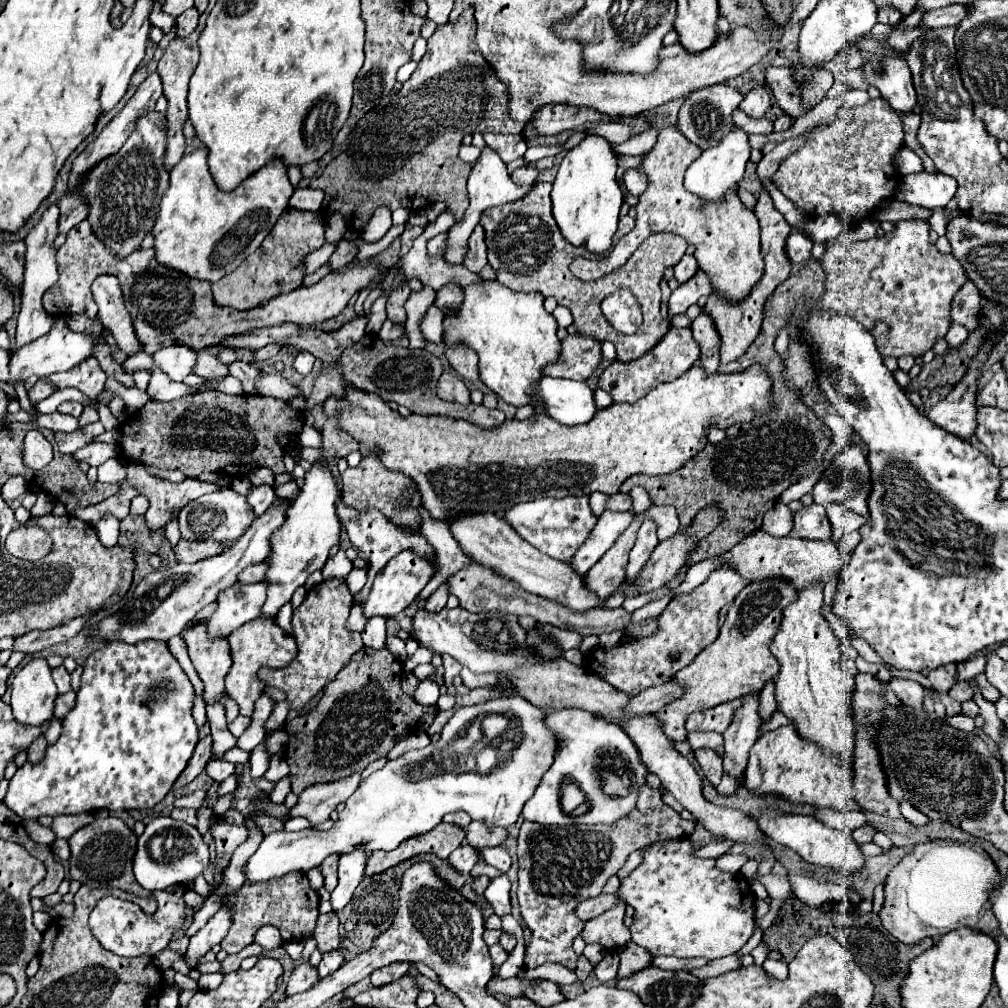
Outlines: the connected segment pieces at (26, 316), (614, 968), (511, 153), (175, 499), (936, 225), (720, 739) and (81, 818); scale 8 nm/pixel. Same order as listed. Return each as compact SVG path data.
M50 206L36 228L26 236L26 264L24 264L24 284L22 284L22 310L18 315L18 328L16 328L16 346L10 348L10 356L24 344L34 342L38 336L44 336L48 328L52 328L54 318L46 314L42 308L42 294L56 284L58 280L58 266L56 266L56 248L54 240L58 236L58 206Z
M606 952L602 962L594 968L596 976L600 982L612 982L618 972L618 954L616 952Z
M484 132L482 136L486 140L486 146L498 152L498 156L504 162L522 158L526 152L526 142L522 136L504 136L504 134L490 134L490 132Z
M128 464L128 482L134 484L144 496L150 500L150 508L146 510L146 526L150 532L164 530L164 526L180 514L180 510L192 502L194 498L210 492L220 490L216 484L200 482L194 478L186 478L180 484L154 478L146 472L140 464Z
M934 210L932 212L932 218L930 218L930 228L938 234L938 236L944 236L946 234L946 218L944 218L944 210Z
M692 732L692 734L688 734L688 742L690 742L692 750L700 750L700 748L716 750L716 748L724 746L724 736L716 734L716 732Z
M90 812L82 814L70 814L70 816L56 816L52 822L52 832L56 832L58 838L70 838L72 832L84 828L84 824L92 822L94 816Z

